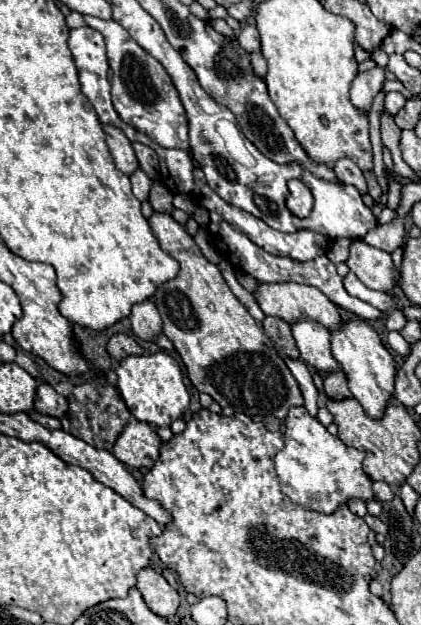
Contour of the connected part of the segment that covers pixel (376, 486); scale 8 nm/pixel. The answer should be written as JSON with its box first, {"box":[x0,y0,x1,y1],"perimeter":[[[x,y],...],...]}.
{"box":[372,481,394,502],"perimeter":[[[373,481],[372,488],[373,488],[375,497],[380,502],[390,501],[394,497],[393,490],[385,482]]]}

